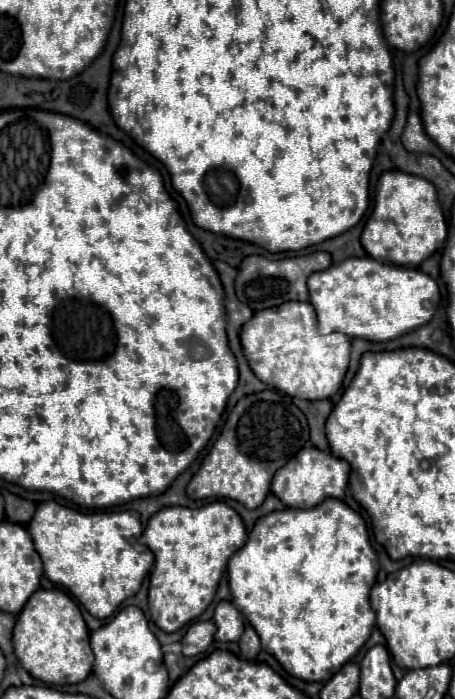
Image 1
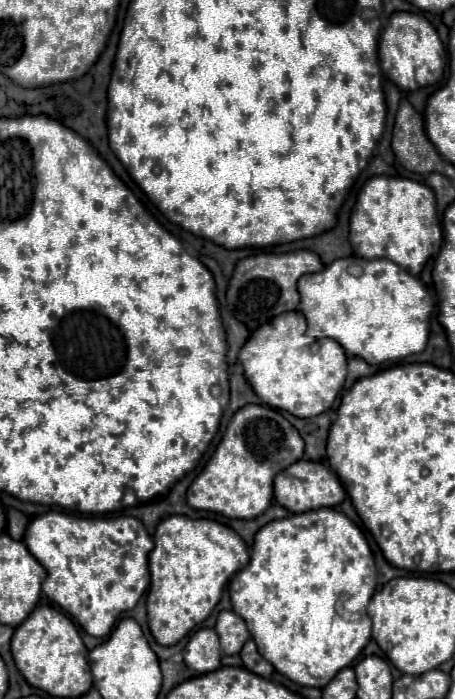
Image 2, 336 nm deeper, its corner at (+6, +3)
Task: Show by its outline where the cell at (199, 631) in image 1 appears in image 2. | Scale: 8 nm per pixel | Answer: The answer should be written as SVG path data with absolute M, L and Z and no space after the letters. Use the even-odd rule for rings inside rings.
M200 628L190 636L184 648L184 662L200 674L212 672L220 666L220 644L212 628Z

